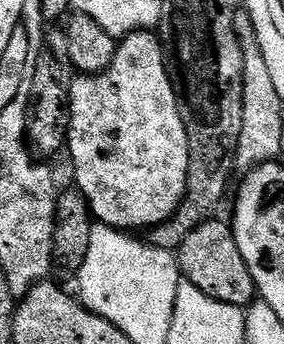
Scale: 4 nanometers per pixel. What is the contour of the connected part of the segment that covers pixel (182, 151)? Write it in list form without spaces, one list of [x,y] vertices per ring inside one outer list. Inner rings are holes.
[[[140,29],[137,33],[129,33],[117,44],[116,54],[106,67],[106,71],[101,73],[90,73],[87,75],[76,75],[73,85],[70,87],[69,99],[69,128],[66,142],[66,153],[72,156],[72,165],[76,168],[75,188],[79,190],[81,196],[88,202],[91,209],[91,216],[101,225],[109,225],[111,229],[121,231],[136,231],[141,229],[147,231],[156,225],[161,225],[176,214],[176,208],[180,206],[180,201],[186,191],[188,182],[188,164],[190,163],[190,147],[188,146],[188,136],[186,127],[182,123],[180,108],[176,102],[176,92],[172,86],[172,76],[168,73],[168,58],[164,52],[164,45],[155,32],[147,29]]]

